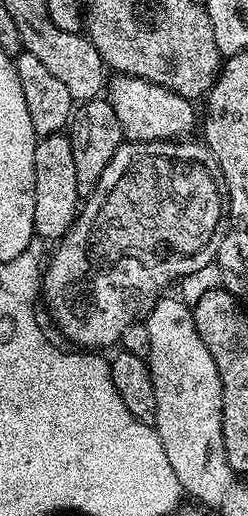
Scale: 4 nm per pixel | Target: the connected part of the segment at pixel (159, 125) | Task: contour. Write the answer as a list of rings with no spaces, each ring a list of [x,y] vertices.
[[[117,75],[108,82],[107,85],[107,99],[111,103],[111,107],[115,107],[115,119],[119,119],[119,127],[121,128],[121,136],[125,141],[168,141],[170,139],[180,138],[180,133],[185,133],[193,125],[193,105],[194,102],[188,97],[180,97],[178,93],[171,92],[167,87],[151,83],[142,77],[127,77],[124,75]]]

